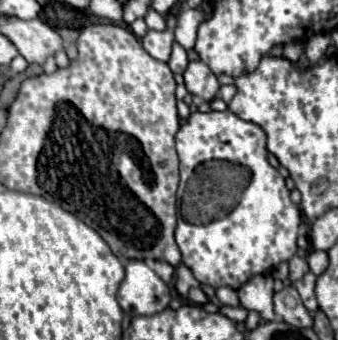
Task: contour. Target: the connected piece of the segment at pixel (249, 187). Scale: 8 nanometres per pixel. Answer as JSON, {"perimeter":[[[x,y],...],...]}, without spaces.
{"perimeter":[[[229,109],[225,111],[209,111],[209,113],[191,113],[189,119],[181,125],[181,129],[177,131],[177,153],[179,153],[179,171],[181,171],[181,183],[179,183],[179,211],[177,211],[177,229],[175,229],[175,239],[177,245],[181,249],[183,255],[183,263],[193,271],[195,279],[203,285],[211,285],[211,287],[231,287],[231,289],[239,289],[243,283],[247,283],[251,277],[267,273],[271,269],[275,269],[279,263],[289,261],[295,251],[297,251],[297,231],[301,225],[301,211],[299,207],[291,201],[289,197],[289,189],[285,187],[285,179],[281,177],[281,173],[267,161],[267,147],[265,147],[265,131],[251,123],[251,121],[243,121],[241,117],[237,117],[235,113],[231,113]]]}

